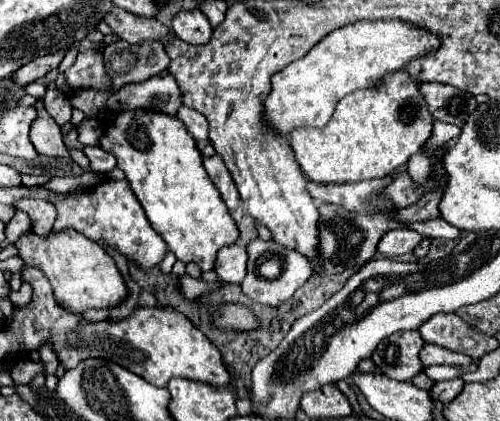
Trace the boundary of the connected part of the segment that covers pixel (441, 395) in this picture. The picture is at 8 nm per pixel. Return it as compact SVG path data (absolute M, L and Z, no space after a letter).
M450 379L450 381L442 381L442 383L434 383L434 387L430 389L430 395L434 401L440 401L442 405L448 405L464 387L462 379Z

